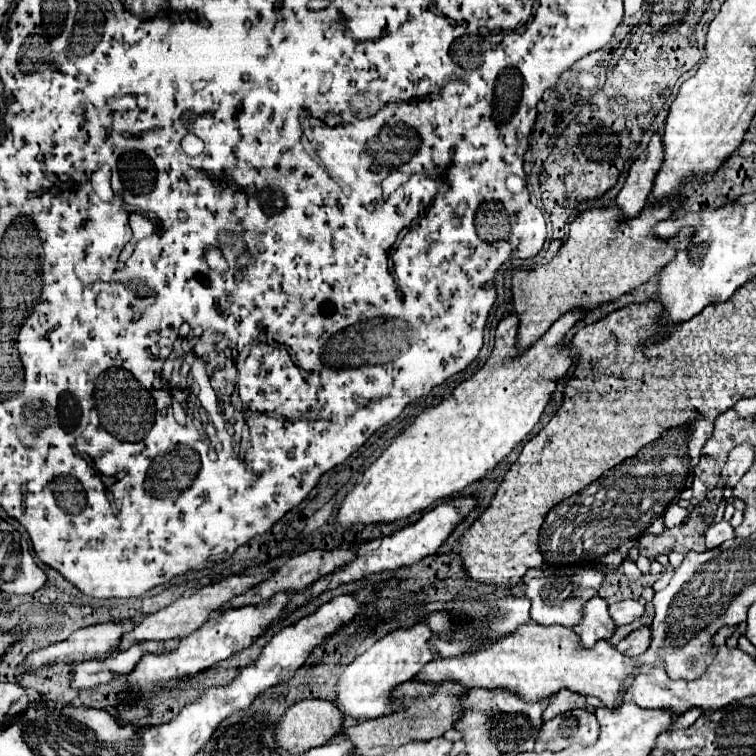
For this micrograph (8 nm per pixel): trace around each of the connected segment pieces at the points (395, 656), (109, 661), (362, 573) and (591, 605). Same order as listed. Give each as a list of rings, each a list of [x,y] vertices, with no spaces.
[[[419,622],[413,628],[417,634],[403,634],[401,630],[391,632],[383,636],[383,640],[375,640],[371,648],[361,652],[347,668],[339,674],[339,680],[335,684],[335,706],[341,710],[347,718],[379,718],[389,714],[393,708],[389,704],[389,692],[405,682],[411,680],[423,664],[427,664],[433,658],[433,652],[427,648],[427,640],[431,638],[431,632],[425,622]]]
[[[141,642],[141,644],[133,644],[125,652],[119,652],[117,656],[109,656],[105,660],[81,662],[71,672],[71,686],[77,690],[95,688],[121,674],[129,674],[143,656],[143,652],[161,652],[161,646],[157,642]]]
[[[465,498],[465,500],[451,500],[447,504],[435,506],[433,510],[425,512],[415,524],[409,524],[403,530],[397,530],[393,536],[383,538],[383,542],[381,542],[381,546],[377,550],[371,550],[367,554],[361,554],[353,562],[349,562],[347,566],[343,566],[341,570],[335,570],[333,574],[319,578],[315,584],[311,584],[311,598],[317,598],[325,590],[333,590],[337,586],[357,582],[361,578],[371,578],[371,576],[375,576],[379,572],[391,572],[391,570],[397,570],[397,568],[403,568],[403,566],[411,566],[411,564],[419,562],[421,558],[425,558],[429,554],[435,554],[439,550],[439,546],[447,540],[447,536],[451,534],[451,530],[469,514],[469,510],[475,504],[477,504],[475,500]]]
[[[599,596],[583,604],[583,620],[573,626],[573,632],[579,636],[585,648],[591,648],[597,640],[609,640],[615,632],[615,624],[607,612],[607,602]]]

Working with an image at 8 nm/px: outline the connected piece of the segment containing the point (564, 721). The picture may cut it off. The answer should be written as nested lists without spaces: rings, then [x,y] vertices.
[[[587,710],[565,712],[545,722],[539,730],[539,750],[565,750],[573,744],[591,746],[597,740],[599,724]]]

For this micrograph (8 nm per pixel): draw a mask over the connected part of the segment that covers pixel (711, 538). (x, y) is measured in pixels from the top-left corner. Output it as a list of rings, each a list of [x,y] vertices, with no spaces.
[[[725,520],[713,524],[713,526],[707,530],[707,534],[705,534],[707,548],[715,548],[715,546],[723,544],[723,542],[729,540],[729,538],[735,538],[735,534],[733,534],[733,526],[731,526],[729,522],[725,522]]]

